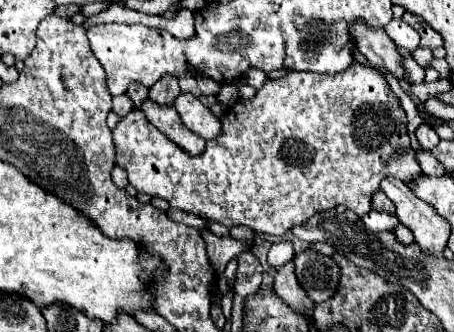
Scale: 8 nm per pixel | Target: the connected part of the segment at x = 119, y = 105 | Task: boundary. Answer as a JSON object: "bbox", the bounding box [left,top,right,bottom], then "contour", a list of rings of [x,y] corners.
{"bbox":[112,94,134,116],"contour":[[[126,94],[114,98],[114,106],[112,106],[112,110],[114,110],[118,116],[128,116],[128,114],[132,112],[132,108],[134,108],[134,102],[130,102]]]}

